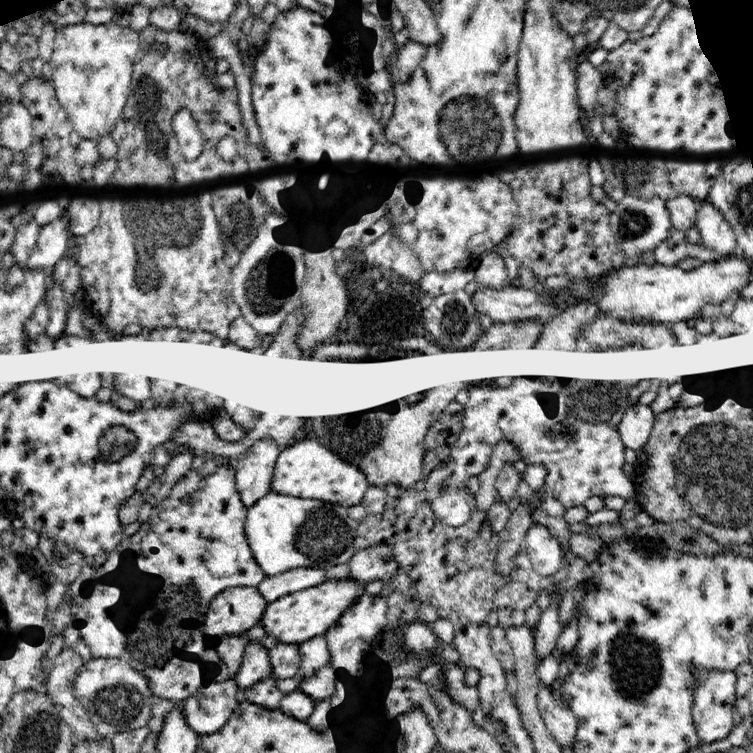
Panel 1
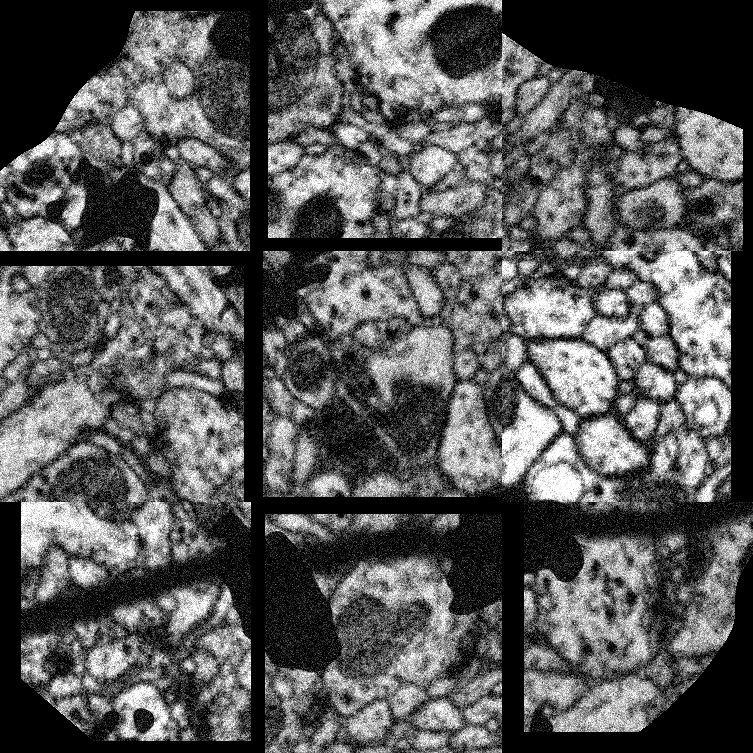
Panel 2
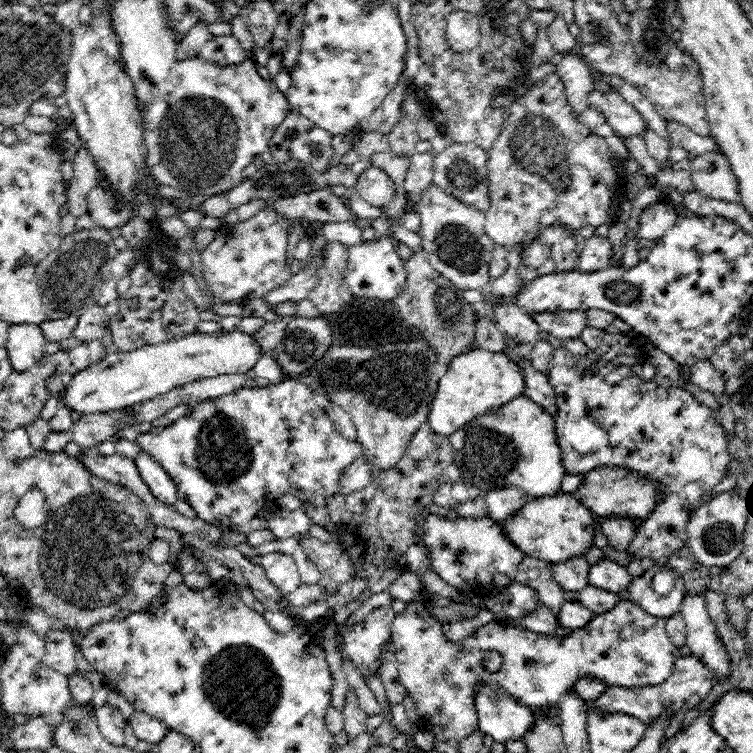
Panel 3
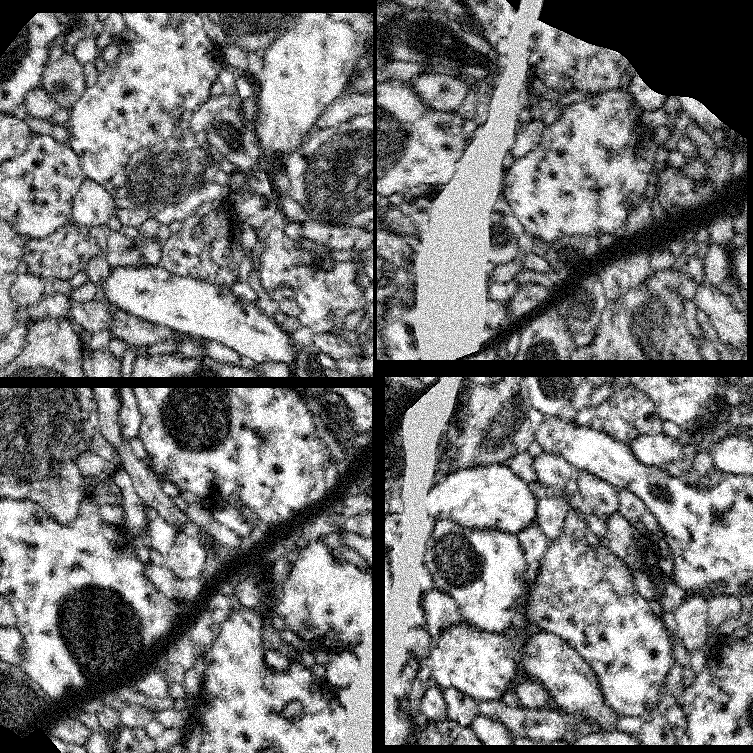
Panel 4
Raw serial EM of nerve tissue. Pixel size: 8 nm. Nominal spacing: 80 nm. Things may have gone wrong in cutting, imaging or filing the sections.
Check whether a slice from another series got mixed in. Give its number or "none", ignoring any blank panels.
none

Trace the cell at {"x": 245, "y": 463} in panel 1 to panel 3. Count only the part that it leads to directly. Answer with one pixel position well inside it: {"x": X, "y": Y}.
{"x": 538, "y": 389}

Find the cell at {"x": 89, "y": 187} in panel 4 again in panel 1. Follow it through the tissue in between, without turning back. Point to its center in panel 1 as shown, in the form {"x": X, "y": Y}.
{"x": 715, "y": 232}

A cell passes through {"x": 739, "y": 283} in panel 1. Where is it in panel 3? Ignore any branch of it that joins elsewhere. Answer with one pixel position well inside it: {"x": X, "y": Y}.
{"x": 121, "y": 379}

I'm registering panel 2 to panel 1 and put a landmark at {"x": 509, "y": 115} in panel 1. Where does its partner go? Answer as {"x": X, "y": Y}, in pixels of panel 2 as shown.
{"x": 51, "y": 472}

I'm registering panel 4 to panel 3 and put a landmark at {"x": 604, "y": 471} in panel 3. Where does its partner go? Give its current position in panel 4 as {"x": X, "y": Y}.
{"x": 545, "y": 637}

